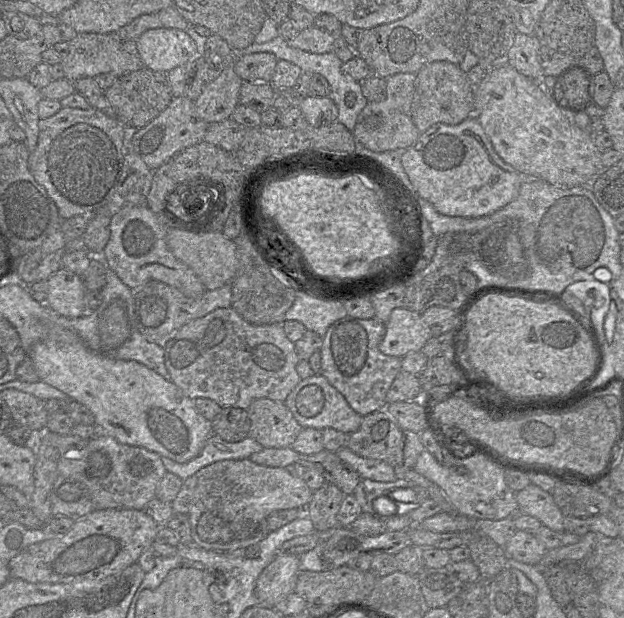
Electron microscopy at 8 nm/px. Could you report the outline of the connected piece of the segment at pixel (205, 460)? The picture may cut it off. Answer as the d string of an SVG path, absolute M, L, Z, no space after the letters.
M211 434L201 452L190 461L178 463L163 456L161 460L166 471L175 474L184 481L209 464L222 460L247 459L262 449L262 445L250 436L240 442L230 443Z

